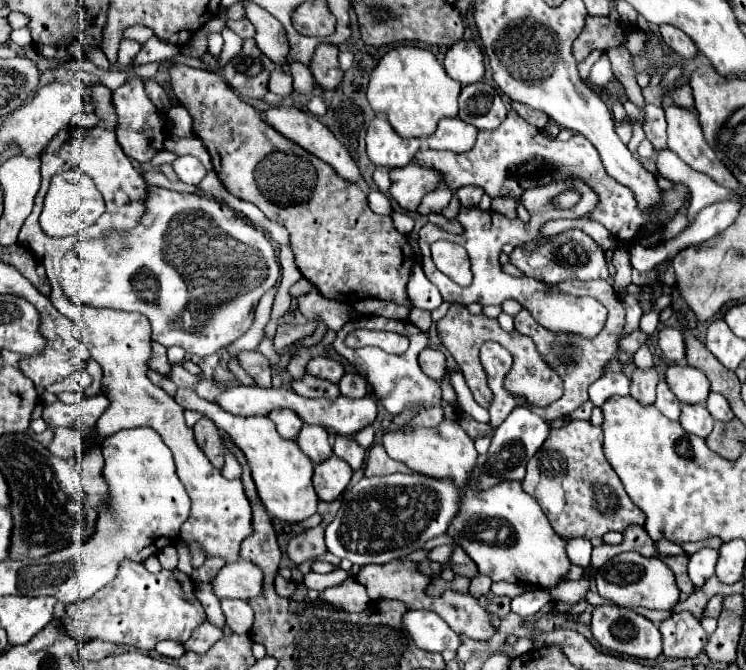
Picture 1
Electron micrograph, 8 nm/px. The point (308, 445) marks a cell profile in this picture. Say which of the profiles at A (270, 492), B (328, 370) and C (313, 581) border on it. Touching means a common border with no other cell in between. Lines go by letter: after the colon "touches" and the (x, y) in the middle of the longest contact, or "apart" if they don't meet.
A: touches (304, 452)
B: apart
C: apart

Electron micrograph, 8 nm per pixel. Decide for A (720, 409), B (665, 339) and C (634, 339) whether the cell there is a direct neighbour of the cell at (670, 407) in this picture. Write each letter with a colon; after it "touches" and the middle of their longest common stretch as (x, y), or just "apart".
A: apart
B: apart
C: apart

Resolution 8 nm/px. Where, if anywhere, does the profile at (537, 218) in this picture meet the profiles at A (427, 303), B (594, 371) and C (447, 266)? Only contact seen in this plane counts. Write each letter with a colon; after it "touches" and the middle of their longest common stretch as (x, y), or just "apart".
A: touches (430, 281)
B: touches (571, 333)
C: touches (442, 271)

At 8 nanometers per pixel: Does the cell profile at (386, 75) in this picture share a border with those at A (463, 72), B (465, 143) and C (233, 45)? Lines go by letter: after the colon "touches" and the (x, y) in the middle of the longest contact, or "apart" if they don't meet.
A: touches (448, 74)
B: touches (438, 123)
C: apart

